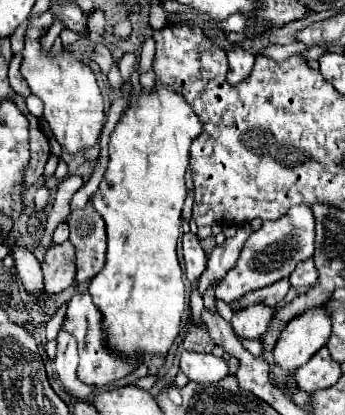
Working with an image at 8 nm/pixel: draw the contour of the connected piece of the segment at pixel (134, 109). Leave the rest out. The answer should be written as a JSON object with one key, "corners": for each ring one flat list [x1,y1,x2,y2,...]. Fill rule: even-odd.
{"corners":[[154,88,130,104,130,110,110,136,110,162,98,192,92,196,96,212,100,212,106,222,108,252,104,268,90,280,88,292,102,314,102,332,108,350,124,358,140,358,140,362,146,354,164,358,180,334,182,314,186,312,186,286,176,258,176,244,186,198,184,174,188,170,190,144,200,132,202,124,184,98,168,88]]}

